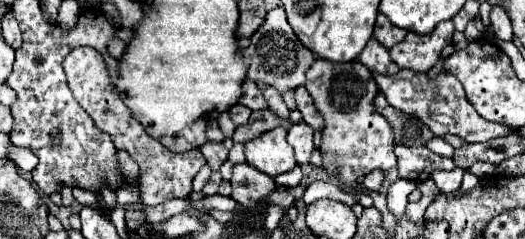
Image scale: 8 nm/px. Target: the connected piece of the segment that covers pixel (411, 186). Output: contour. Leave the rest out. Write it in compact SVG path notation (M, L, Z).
M398 179L390 189L388 189L388 197L386 197L386 205L388 205L388 211L394 215L394 217L402 217L404 215L404 209L408 205L408 195L416 189L416 183L410 183L408 179Z

